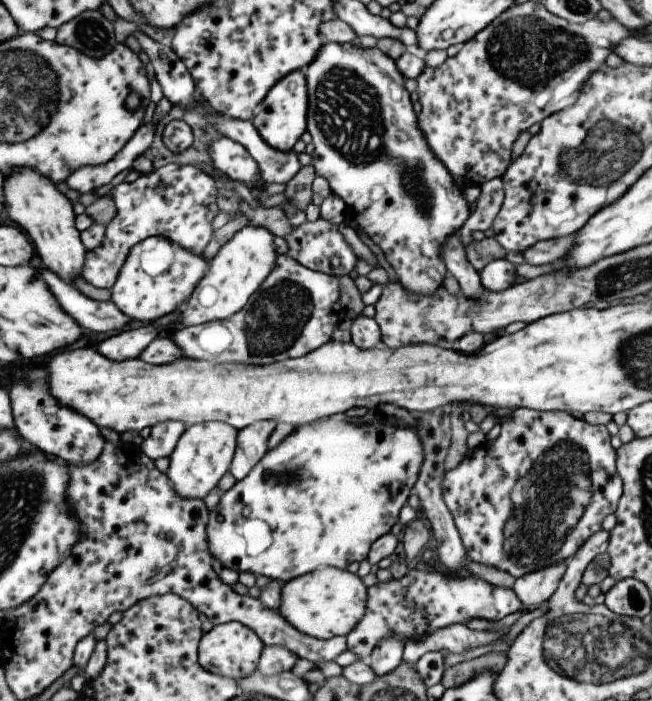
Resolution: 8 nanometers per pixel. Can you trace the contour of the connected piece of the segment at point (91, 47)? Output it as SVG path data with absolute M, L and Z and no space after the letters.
M98 9L85 11L73 20L62 24L58 28L58 35L55 42L74 48L76 51L82 52L85 56L93 57L94 59L107 56L118 44L115 38L113 23L107 20Z

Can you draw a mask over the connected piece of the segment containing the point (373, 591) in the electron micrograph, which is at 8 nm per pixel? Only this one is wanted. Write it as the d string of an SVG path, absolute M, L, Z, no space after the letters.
M419 567L408 572L403 578L378 582L367 590L365 616L346 637L348 650L365 661L373 649L391 635L406 643L414 640L414 634L428 636L451 624L466 624L472 618L500 621L506 616L524 611L522 602L512 589L498 588L473 575L464 578L463 574L440 574L432 568Z

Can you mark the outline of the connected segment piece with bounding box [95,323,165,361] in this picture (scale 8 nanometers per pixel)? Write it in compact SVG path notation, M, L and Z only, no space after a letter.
M151 323L140 326L137 330L123 331L95 345L99 354L104 354L112 361L124 361L138 358L146 346L149 346L157 337L163 335L165 329L156 328Z

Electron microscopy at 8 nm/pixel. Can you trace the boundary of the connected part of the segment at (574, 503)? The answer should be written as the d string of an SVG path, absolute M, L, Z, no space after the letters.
M521 407L508 412L508 420L501 424L502 431L494 442L487 440L478 448L470 450L454 470L443 475L442 495L447 510L452 514L456 529L459 531L463 546L470 561L510 573L515 579L538 572L548 566L568 561L596 533L602 529L606 516L616 513L617 505L623 496L623 481L618 475L617 450L611 446L611 435L606 425L590 425L574 414L557 411L536 411Z

